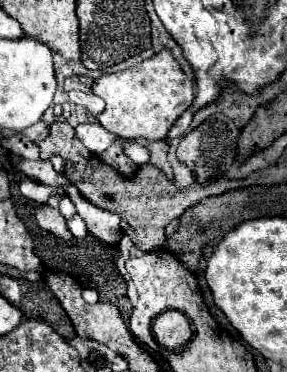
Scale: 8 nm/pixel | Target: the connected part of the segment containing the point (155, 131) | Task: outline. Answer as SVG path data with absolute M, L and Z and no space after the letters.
M163 51L127 71L101 75L93 83L93 93L105 101L105 109L97 121L109 133L123 139L159 141L167 139L171 125L193 103L193 81L181 71L175 57L169 51Z

